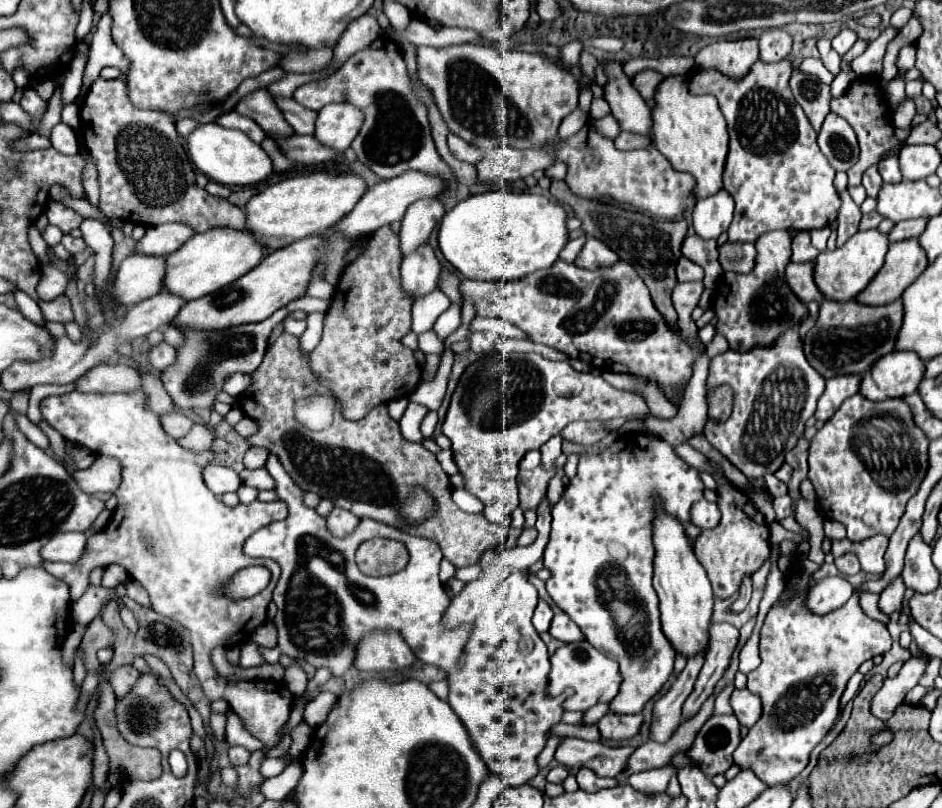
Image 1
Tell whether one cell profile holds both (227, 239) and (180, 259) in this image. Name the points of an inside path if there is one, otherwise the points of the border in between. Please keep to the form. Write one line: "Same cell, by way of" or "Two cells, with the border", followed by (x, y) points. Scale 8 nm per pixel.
Same cell, by way of (204, 253)

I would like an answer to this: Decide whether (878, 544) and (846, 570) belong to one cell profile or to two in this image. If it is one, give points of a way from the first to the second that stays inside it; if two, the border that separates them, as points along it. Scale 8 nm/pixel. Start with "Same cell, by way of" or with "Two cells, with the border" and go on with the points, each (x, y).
Two cells, with the border (835, 558), (838, 558), (843, 554), (855, 553), (859, 557), (862, 571)

